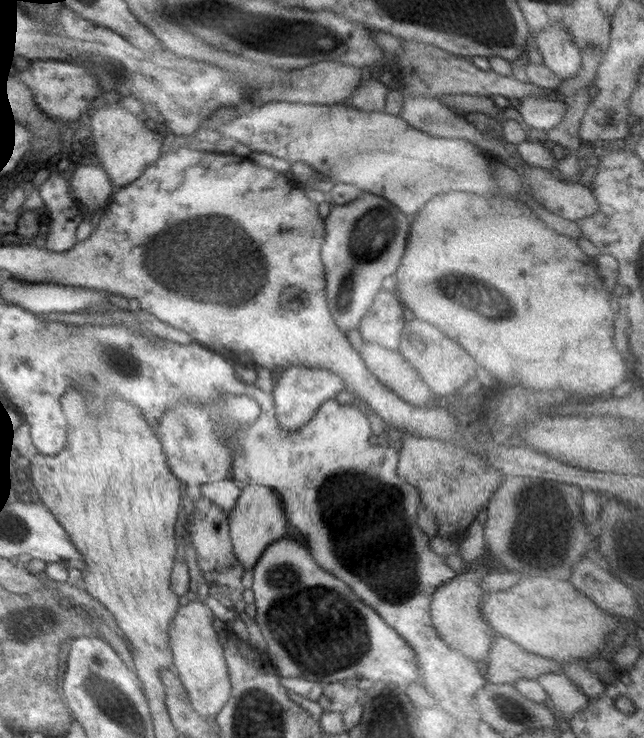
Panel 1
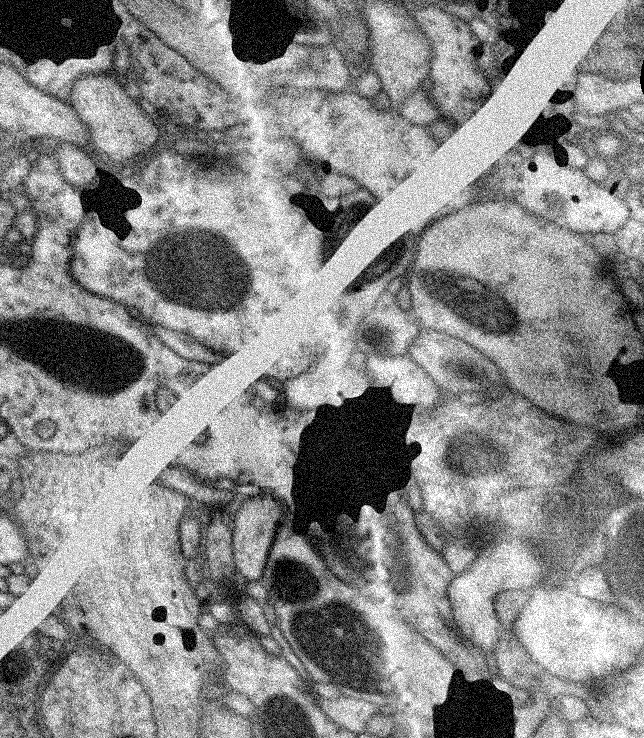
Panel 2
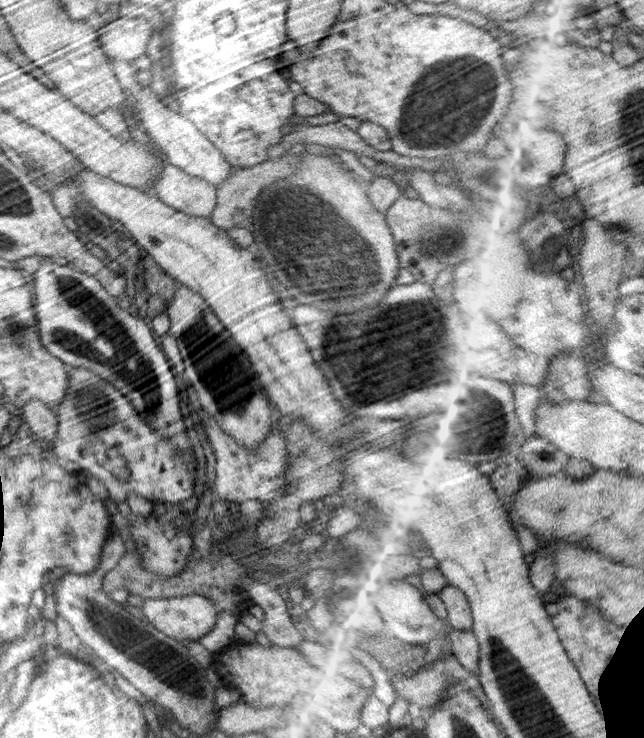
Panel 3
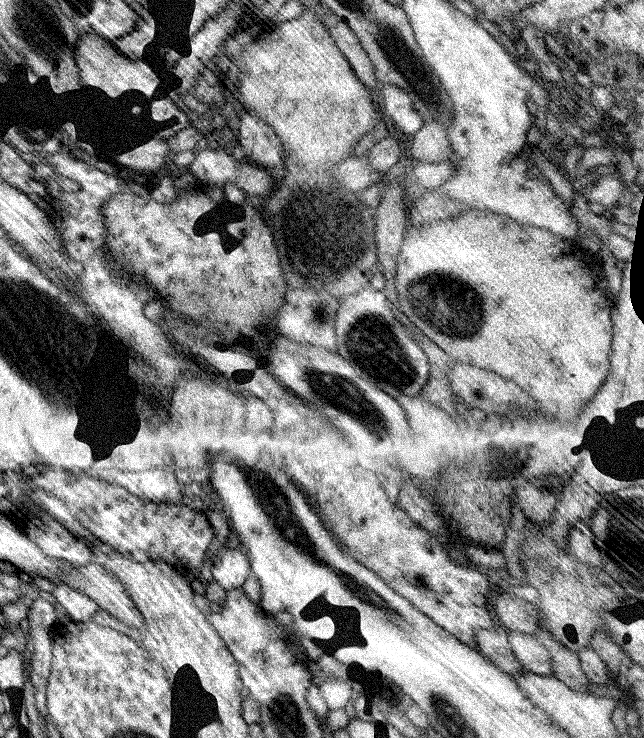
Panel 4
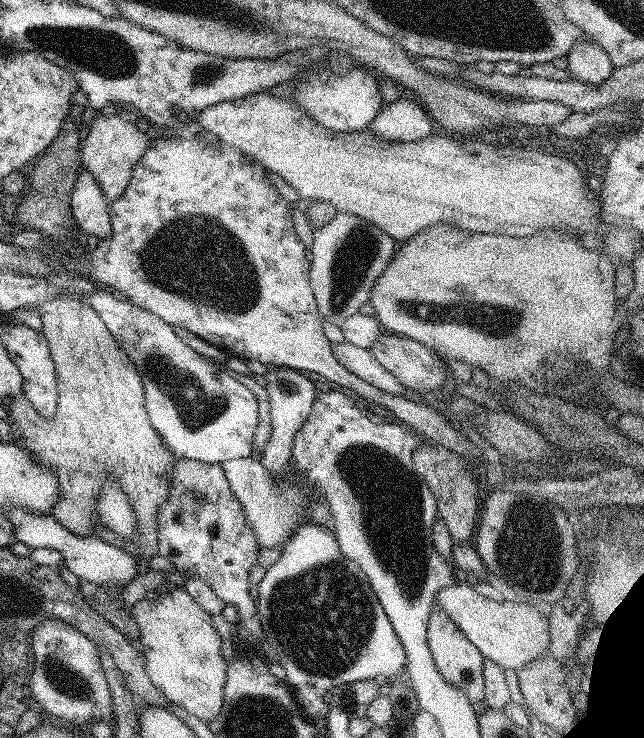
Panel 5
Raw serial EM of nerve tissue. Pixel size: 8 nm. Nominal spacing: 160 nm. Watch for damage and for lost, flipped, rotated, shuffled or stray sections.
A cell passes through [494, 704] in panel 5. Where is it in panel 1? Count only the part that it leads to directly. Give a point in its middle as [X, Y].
[509, 663]

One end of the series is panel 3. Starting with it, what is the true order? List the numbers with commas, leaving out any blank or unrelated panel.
3, 4, 2, 1, 5

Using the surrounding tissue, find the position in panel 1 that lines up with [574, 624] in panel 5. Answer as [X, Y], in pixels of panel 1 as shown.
[603, 607]

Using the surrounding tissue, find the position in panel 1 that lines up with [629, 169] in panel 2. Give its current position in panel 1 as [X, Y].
[606, 173]

